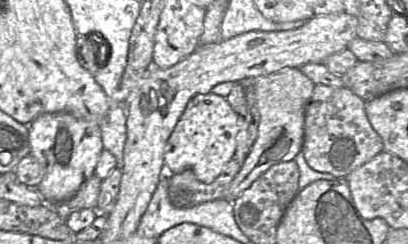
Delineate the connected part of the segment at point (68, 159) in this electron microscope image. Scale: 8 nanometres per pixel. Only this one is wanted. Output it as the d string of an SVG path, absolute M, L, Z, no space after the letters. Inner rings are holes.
M66 112L46 113L38 116L29 125L28 140L33 155L43 167L43 179L37 187L44 202L56 207L70 198L79 190L82 184L94 175L103 143L99 123L77 119Z

